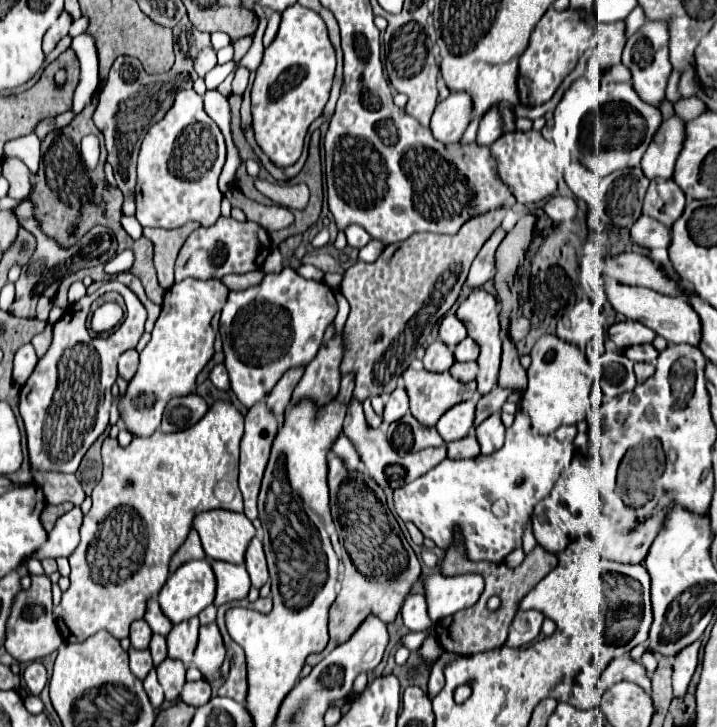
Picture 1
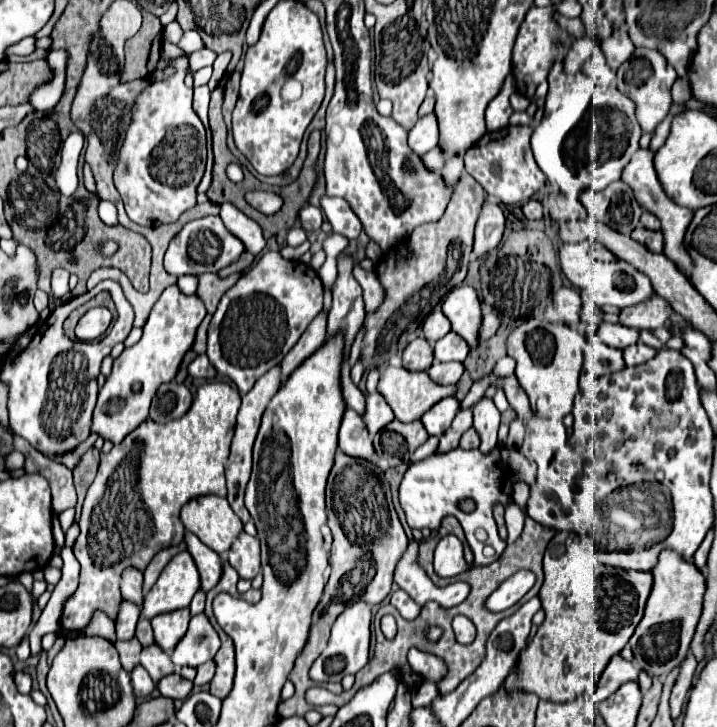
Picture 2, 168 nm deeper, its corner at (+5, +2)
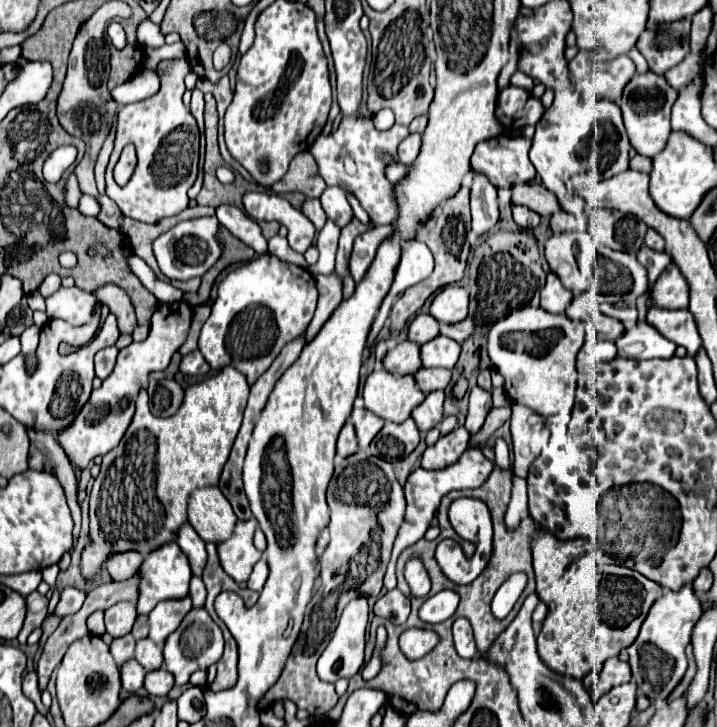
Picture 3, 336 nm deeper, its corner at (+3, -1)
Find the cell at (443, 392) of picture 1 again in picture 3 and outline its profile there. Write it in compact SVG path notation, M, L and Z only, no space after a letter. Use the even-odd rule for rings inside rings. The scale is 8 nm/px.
M386 369L372 371L364 387L364 405L386 421L404 423L426 393L416 385L414 375L392 375Z

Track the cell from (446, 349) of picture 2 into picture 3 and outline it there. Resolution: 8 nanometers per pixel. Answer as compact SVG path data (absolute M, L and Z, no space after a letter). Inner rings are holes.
M440 335L436 341L428 341L426 345L420 347L422 353L422 365L424 367L446 367L452 369L458 363L460 357L460 343L454 339Z

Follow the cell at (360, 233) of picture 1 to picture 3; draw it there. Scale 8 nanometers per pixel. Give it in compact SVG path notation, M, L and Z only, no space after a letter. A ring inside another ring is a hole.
M326 187L320 201L322 201L322 209L326 211L326 217L334 221L338 227L346 227L354 219L346 193L340 187Z

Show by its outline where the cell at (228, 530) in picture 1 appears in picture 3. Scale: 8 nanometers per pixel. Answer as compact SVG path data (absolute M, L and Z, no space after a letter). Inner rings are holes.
M218 487L196 489L188 501L188 523L206 543L222 543L232 537L236 515Z

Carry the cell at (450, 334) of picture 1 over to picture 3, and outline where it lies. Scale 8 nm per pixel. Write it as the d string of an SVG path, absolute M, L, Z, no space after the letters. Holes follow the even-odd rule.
M416 315L412 319L412 325L408 327L408 339L412 339L418 345L424 345L426 341L432 341L440 335L440 323L432 315Z

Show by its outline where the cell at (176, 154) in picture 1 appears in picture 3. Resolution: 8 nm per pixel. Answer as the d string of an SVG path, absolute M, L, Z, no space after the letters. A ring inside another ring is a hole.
M164 59L158 63L160 91L144 101L122 105L118 111L118 127L114 149L105 173L106 195L116 201L122 213L142 223L158 223L164 217L178 215L188 207L188 189L198 175L200 159L200 131L196 119L184 107L184 77L190 73L188 59ZM128 143L136 147L138 165L128 181L120 187L114 180L113 169L122 149Z

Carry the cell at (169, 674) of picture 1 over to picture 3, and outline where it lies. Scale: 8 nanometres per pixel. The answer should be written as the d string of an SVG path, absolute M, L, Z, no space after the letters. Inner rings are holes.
M140 639L140 641L136 641L136 653L134 653L134 657L136 657L136 661L146 671L160 669L162 663L164 663L162 645L156 645L152 639Z

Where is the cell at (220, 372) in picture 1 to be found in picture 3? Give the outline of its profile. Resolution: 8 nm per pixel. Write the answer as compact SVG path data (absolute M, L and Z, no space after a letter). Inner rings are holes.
M192 351L190 355L186 355L186 357L182 359L180 371L182 371L184 375L200 375L200 377L204 377L204 375L210 373L210 365L206 363L206 359L202 357L200 351Z

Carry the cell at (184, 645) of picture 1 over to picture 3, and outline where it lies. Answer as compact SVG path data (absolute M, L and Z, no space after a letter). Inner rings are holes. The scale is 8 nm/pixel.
M184 597L184 601L162 601L160 605L156 605L156 609L152 609L152 613L148 615L150 617L148 637L158 645L164 645L166 637L180 627L190 609L192 609L190 597Z

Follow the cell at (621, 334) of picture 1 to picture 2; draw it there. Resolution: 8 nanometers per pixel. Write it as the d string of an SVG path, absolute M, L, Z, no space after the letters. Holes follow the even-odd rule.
M654 294L654 298L650 298L650 302L642 302L638 306L624 308L620 314L620 324L636 328L636 330L642 330L642 328L656 330L666 324L666 320L670 318L672 312L674 310L672 310L670 302L666 302L664 298Z

